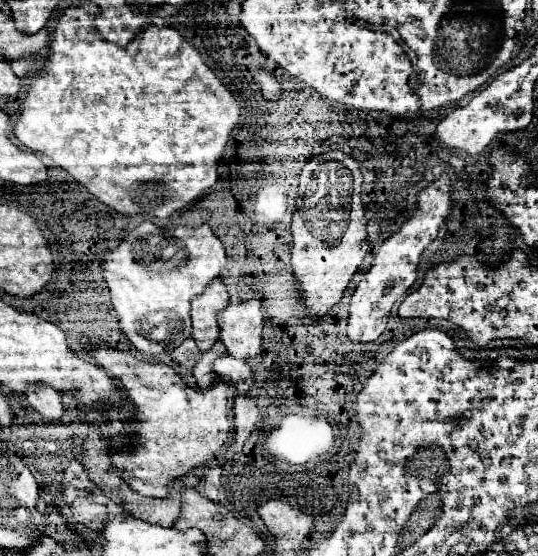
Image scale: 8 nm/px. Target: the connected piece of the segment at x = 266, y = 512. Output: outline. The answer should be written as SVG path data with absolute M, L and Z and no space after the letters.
M275 499L263 503L259 507L259 515L275 537L309 537L313 529L313 515L307 515L299 509L289 507L289 503Z

